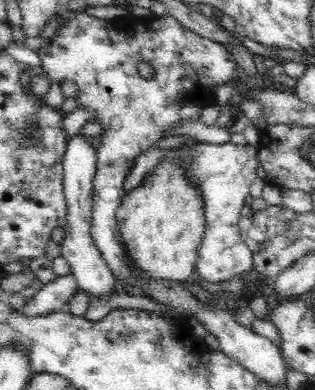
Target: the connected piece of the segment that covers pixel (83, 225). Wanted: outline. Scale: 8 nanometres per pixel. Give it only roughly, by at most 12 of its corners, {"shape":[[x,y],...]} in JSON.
{"shape":[[95,149],[62,156],[67,214],[60,255],[90,300],[118,293],[90,233]]}

